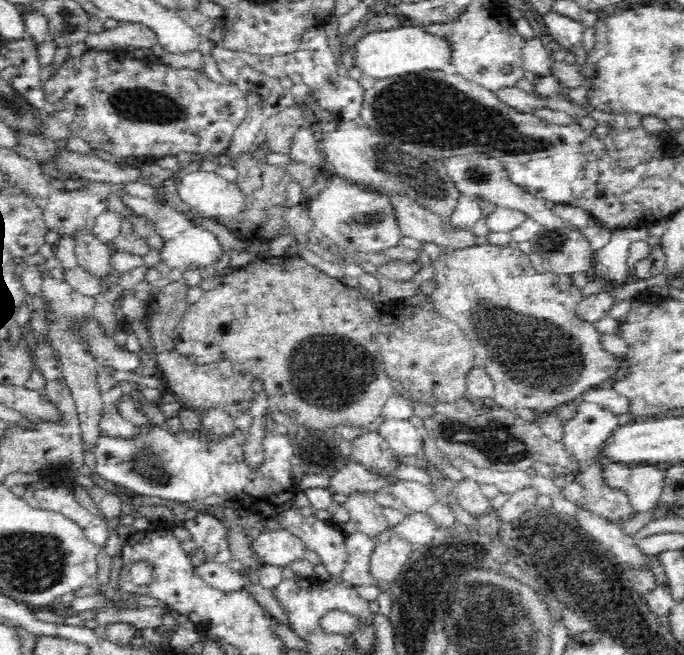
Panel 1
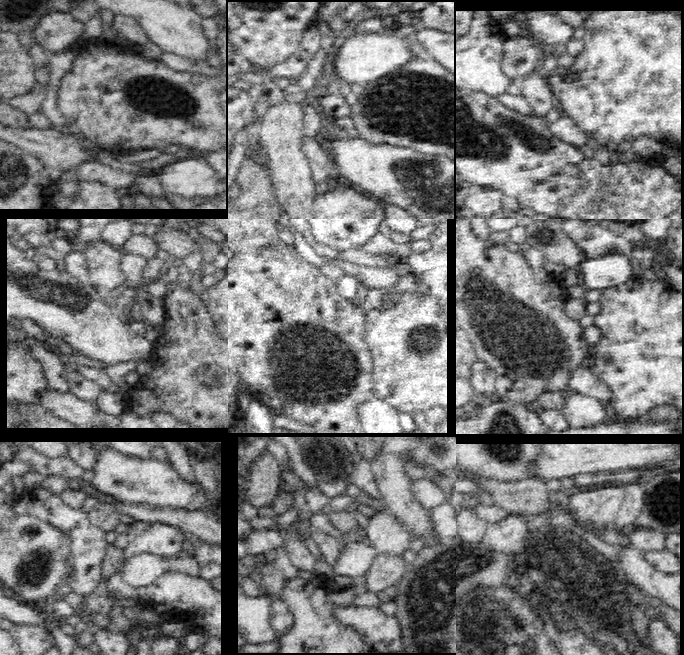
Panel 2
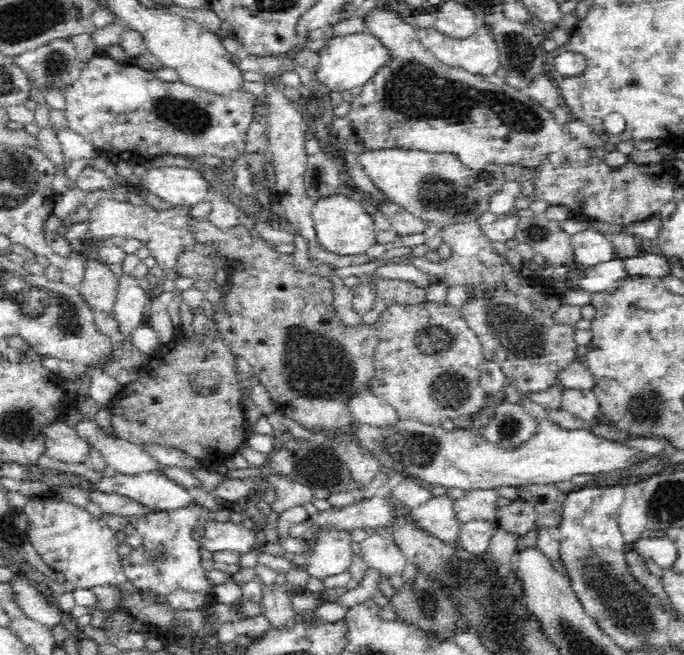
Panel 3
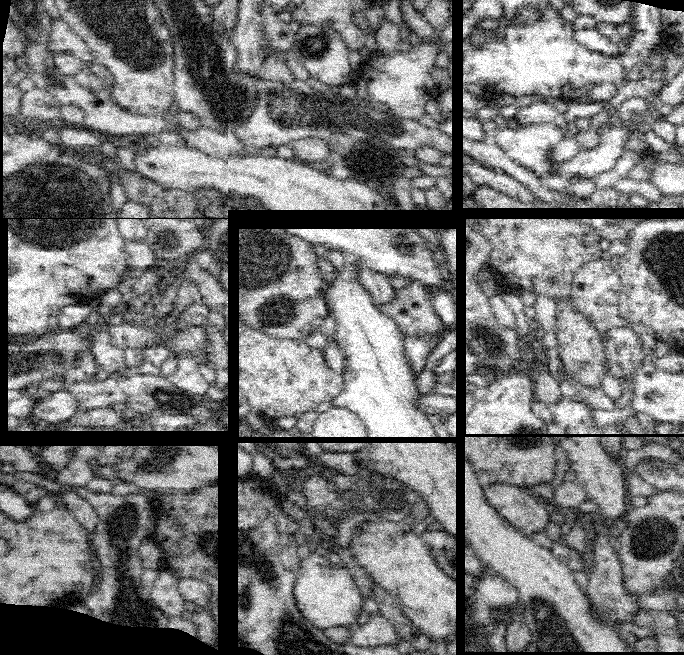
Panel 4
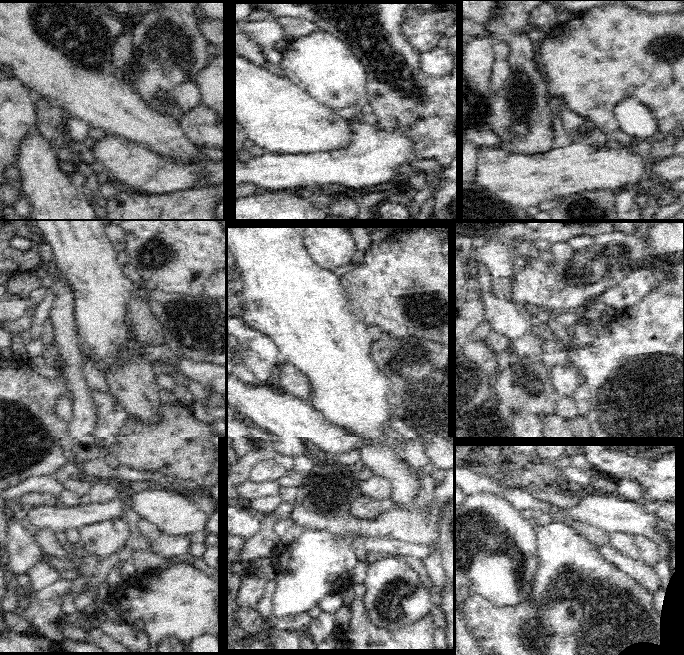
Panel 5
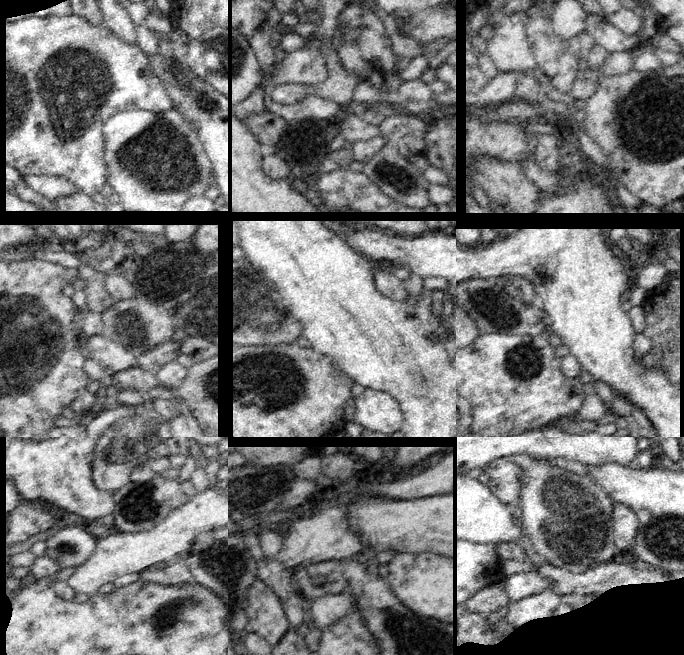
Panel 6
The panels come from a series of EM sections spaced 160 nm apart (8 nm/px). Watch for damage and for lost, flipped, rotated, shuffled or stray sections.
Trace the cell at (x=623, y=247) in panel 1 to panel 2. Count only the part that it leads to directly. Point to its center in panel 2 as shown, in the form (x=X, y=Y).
(x=603, y=273)

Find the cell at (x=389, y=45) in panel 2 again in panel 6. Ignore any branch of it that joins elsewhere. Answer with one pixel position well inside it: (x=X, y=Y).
(x=436, y=586)

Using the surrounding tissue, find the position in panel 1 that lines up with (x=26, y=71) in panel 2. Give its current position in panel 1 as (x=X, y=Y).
(x=29, y=81)

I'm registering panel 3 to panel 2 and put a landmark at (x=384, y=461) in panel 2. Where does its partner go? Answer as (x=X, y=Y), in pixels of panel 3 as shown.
(x=375, y=464)

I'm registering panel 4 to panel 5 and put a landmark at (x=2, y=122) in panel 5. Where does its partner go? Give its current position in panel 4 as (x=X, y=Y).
(x=649, y=580)

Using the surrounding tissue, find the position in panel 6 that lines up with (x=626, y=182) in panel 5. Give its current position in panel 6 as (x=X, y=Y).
(x=116, y=539)

